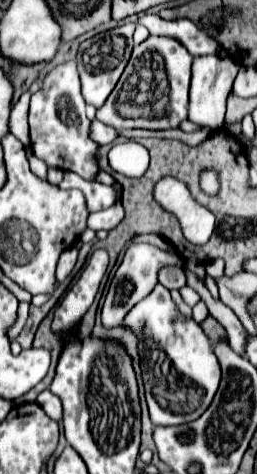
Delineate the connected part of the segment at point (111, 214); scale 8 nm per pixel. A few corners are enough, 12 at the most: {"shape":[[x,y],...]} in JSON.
{"shape":[[123,205],[89,215],[89,229],[111,231],[125,217]]}

